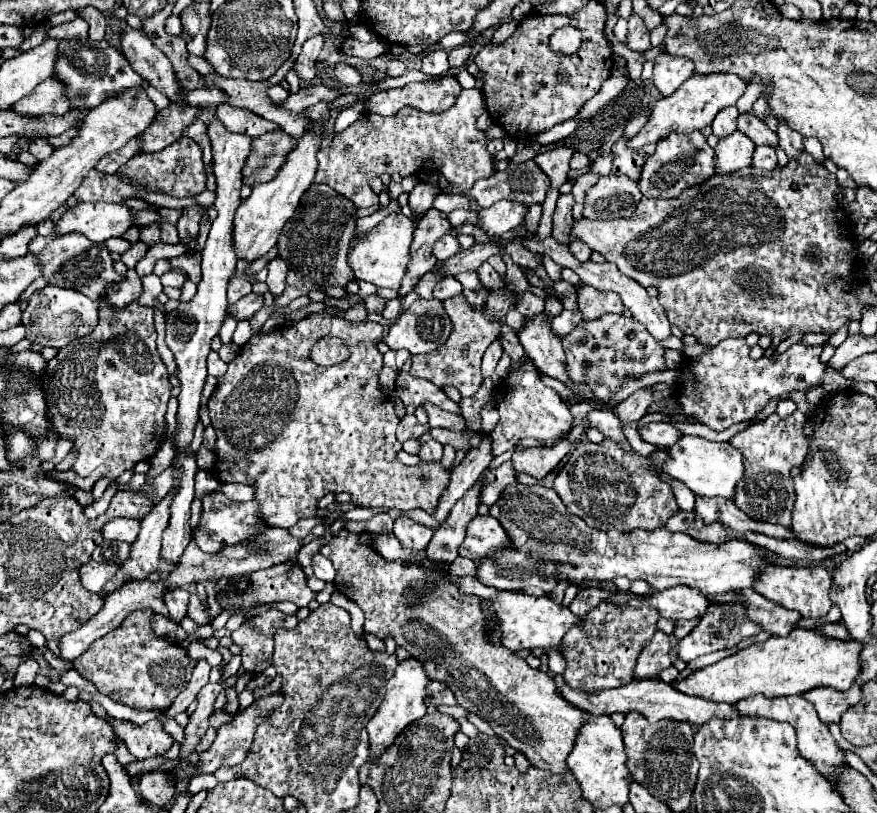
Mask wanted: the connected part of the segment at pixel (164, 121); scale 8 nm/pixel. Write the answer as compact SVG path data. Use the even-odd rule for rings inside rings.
M171 104L169 108L161 110L155 118L155 122L143 130L137 138L141 138L141 150L139 152L159 152L167 148L169 144L177 142L183 134L183 128L189 126L197 118L199 110L193 106L183 108L179 104Z

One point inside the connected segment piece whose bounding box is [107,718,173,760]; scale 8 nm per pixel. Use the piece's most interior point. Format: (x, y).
(148, 741)

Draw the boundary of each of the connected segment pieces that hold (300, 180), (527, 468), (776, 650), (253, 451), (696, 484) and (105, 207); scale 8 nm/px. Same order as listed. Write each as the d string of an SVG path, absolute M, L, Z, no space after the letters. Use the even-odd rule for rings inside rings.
M319 102L307 110L303 110L305 116L309 116L315 122L315 132L305 132L303 138L297 140L297 148L287 156L287 162L281 166L279 174L267 182L267 184L257 184L253 186L253 192L247 200L241 202L241 206L237 208L235 220L233 220L233 252L237 254L239 260L247 260L247 262L255 262L257 258L265 256L277 242L285 222L293 216L293 212L299 206L299 200L303 196L303 192L313 184L315 172L317 172L317 150L321 144L321 118L329 118L329 104L327 102Z
M563 440L551 448L535 446L535 448L527 448L527 450L515 450L511 462L517 472L525 472L525 474L541 480L569 454L569 450L571 450L571 442Z
M795 628L785 638L771 636L761 644L737 650L711 666L691 672L681 682L671 684L675 690L683 694L730 705L755 694L779 698L789 694L805 694L817 686L833 686L837 690L849 690L861 668L859 652L861 644L855 640L837 642L823 638L813 630Z
M323 312L311 314L297 324L281 326L269 334L255 334L235 360L229 362L227 374L219 378L209 398L211 424L217 432L213 476L221 484L237 482L253 486L259 514L267 526L291 528L301 518L315 518L317 500L327 492L347 492L359 508L421 508L429 514L435 510L441 492L449 484L449 470L443 470L439 462L419 462L415 466L399 462L395 430L400 419L377 382L383 366L383 354L377 350L377 338L381 336L383 326L377 322L351 324ZM327 334L341 338L351 350L351 358L335 368L323 368L309 360L313 344Z
M681 436L673 446L669 446L669 458L663 462L661 470L683 482L697 496L733 498L735 484L743 476L743 456L729 442L713 442L701 436Z
M77 202L73 208L69 208L59 222L55 224L53 236L65 236L71 232L85 234L91 242L105 242L107 238L121 236L131 226L131 210L123 204L109 204L109 202Z

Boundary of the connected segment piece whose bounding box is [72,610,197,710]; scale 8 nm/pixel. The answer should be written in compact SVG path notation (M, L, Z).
M133 610L119 628L95 640L85 654L72 662L75 670L95 684L101 694L137 710L169 708L175 696L185 690L197 664L179 644L169 642L165 636L157 636L151 628L151 620L153 610Z

